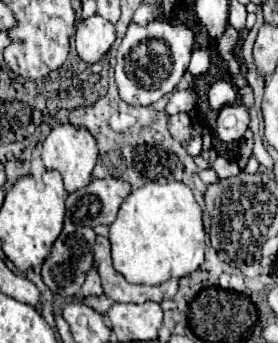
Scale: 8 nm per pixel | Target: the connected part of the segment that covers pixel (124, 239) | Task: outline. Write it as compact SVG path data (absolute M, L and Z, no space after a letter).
M152 181L134 189L120 205L116 221L110 225L112 263L130 283L160 285L170 277L184 277L204 263L202 209L188 185L180 181Z

